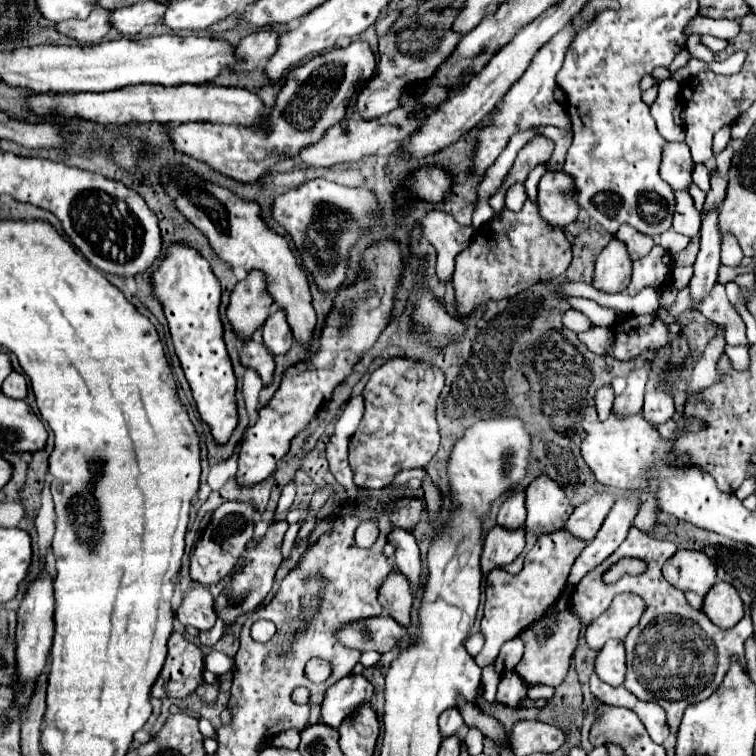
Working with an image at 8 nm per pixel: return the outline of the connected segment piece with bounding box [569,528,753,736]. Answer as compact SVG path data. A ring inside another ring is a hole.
M631 528L625 542L603 564L599 564L595 570L585 574L583 580L575 586L569 606L583 620L583 624L589 624L591 620L595 620L607 610L611 604L611 596L617 596L621 592L633 592L637 596L643 596L643 600L647 600L647 612L643 614L643 620L639 622L637 628L629 632L625 640L627 678L623 686L629 692L633 692L639 700L657 702L667 714L667 724L671 732L677 736L681 716L687 704L691 700L709 698L715 692L715 688L725 678L733 656L737 656L741 666L747 670L745 640L753 634L753 622L747 612L743 620L735 624L731 630L721 630L715 624L711 624L711 620L703 612L689 606L685 594L679 588L671 586L661 574L663 564L673 556L675 550L677 548L673 542L655 540L643 534L641 530ZM621 558L639 558L645 562L647 570L639 576L625 574L615 584L605 584L603 574ZM673 694L689 694L689 696L671 700Z

